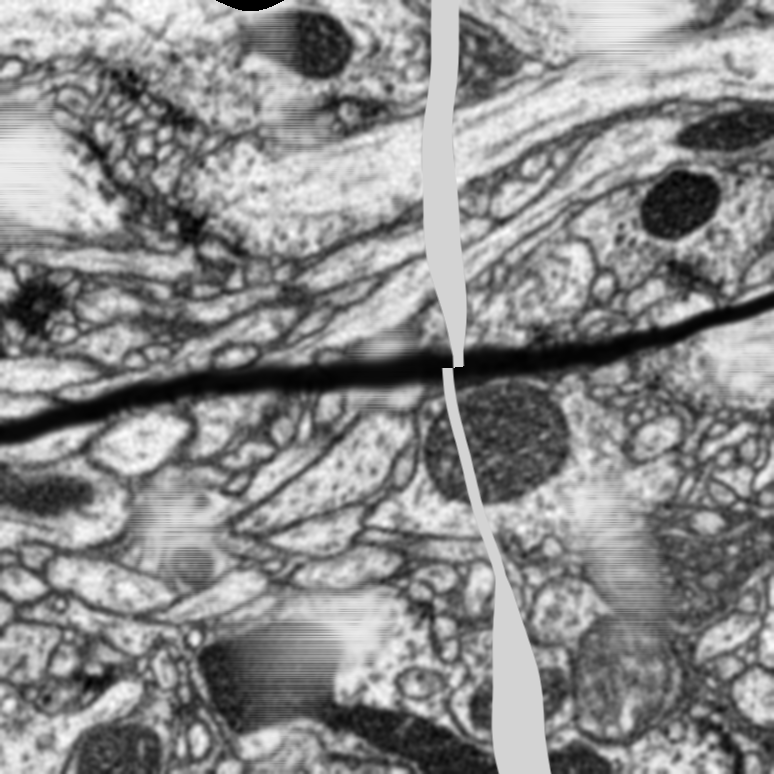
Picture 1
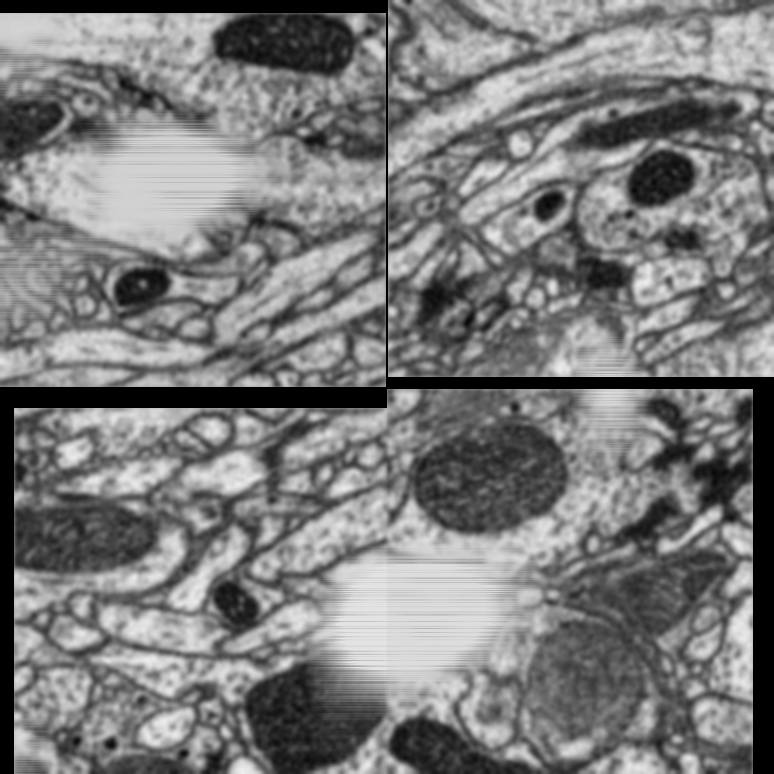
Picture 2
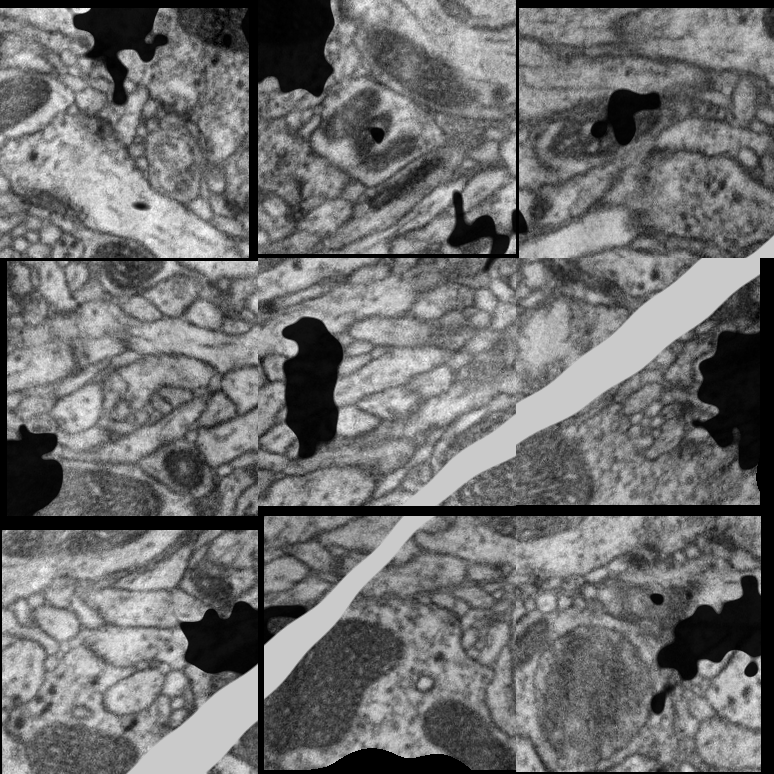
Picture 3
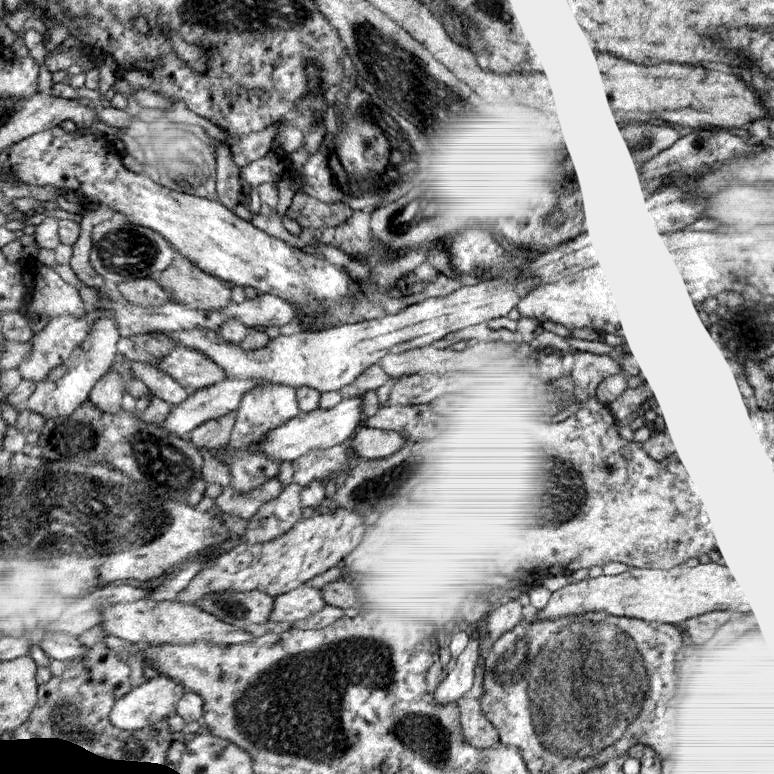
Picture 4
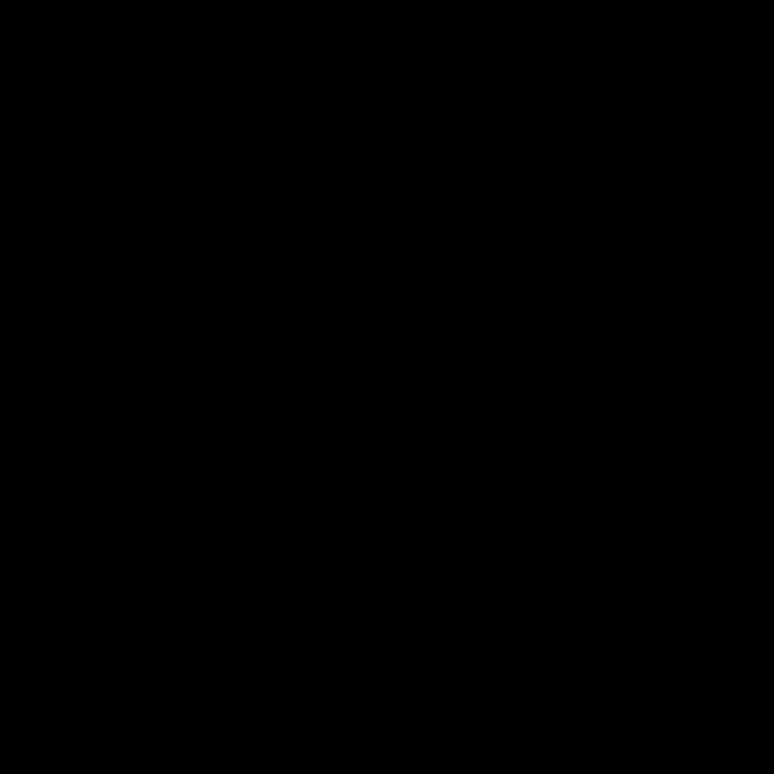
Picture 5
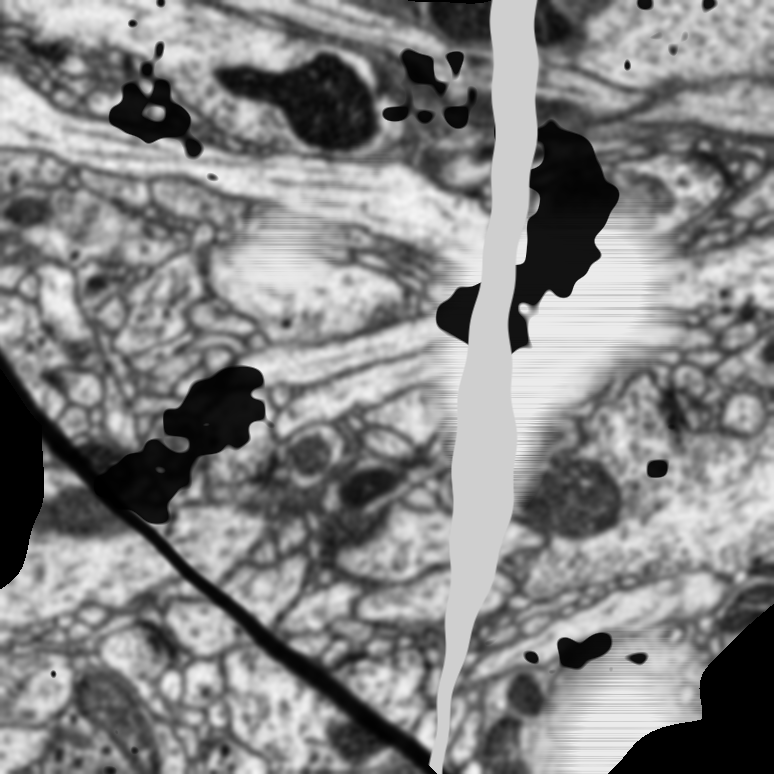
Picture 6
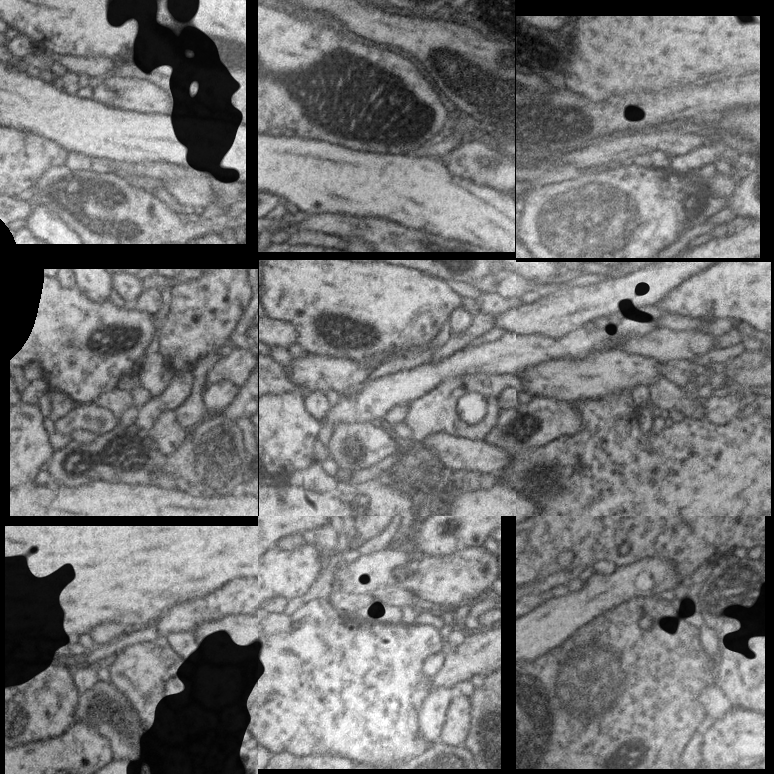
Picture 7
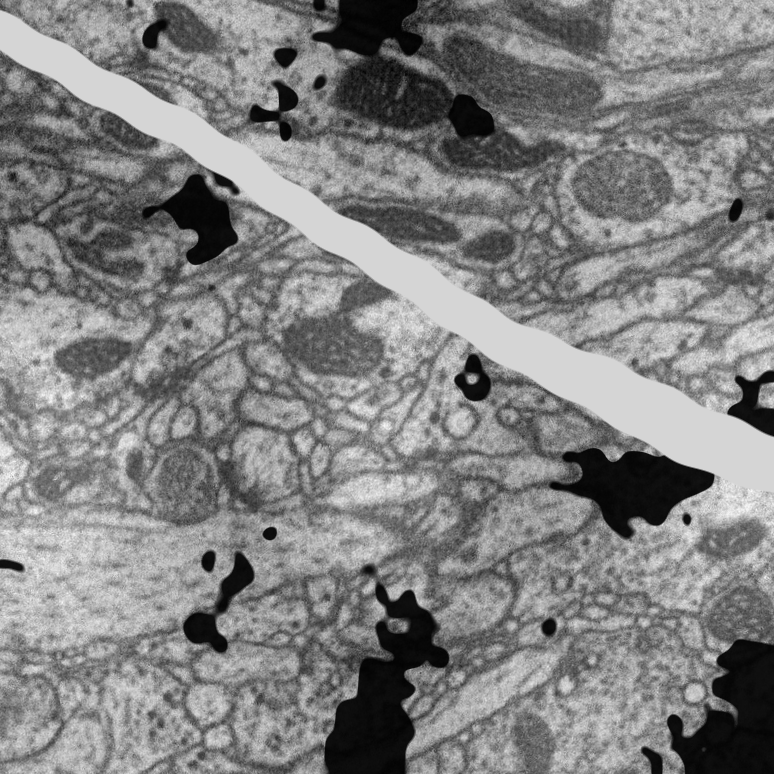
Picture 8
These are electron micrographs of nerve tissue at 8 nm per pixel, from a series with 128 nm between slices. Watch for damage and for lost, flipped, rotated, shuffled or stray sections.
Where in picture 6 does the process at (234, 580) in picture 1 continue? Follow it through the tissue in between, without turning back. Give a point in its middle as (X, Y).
(315, 614)

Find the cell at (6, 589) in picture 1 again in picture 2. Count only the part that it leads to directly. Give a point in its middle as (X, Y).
(68, 633)

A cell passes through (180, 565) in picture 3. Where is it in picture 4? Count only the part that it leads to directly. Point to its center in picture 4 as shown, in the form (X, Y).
(81, 617)

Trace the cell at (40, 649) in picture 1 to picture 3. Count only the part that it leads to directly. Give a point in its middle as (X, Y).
(12, 677)

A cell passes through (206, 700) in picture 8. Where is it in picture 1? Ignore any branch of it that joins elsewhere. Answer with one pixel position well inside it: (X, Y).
(1, 752)

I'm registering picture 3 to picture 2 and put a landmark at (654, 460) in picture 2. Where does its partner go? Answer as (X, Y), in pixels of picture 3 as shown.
(663, 465)

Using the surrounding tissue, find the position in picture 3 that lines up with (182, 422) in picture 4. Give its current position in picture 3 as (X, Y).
(182, 417)

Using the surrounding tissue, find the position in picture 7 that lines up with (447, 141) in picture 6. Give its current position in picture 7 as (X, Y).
(478, 137)

